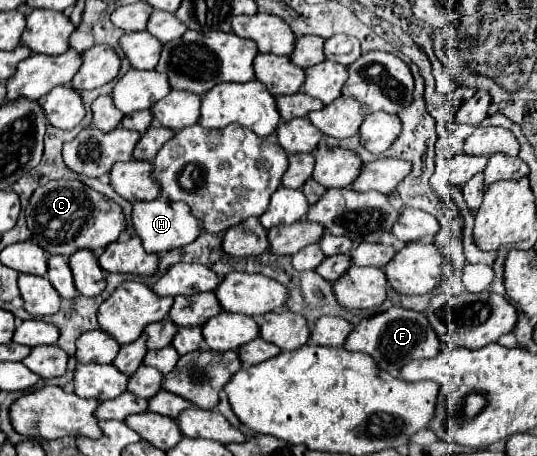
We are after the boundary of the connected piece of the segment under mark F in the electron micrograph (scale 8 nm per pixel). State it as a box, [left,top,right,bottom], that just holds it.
[343,307,439,375]

